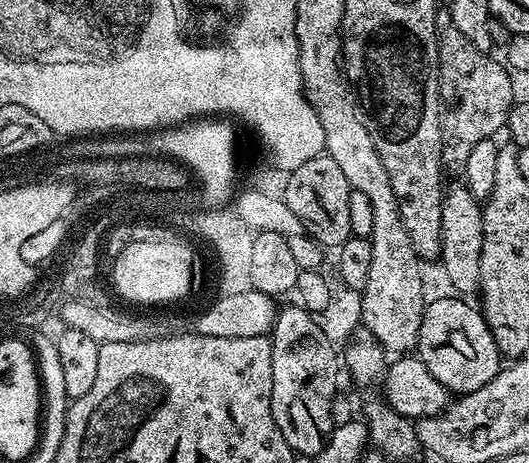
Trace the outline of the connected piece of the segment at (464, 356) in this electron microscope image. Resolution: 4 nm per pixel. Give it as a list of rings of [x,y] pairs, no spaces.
[[[458,295],[450,296],[454,297],[438,297],[435,301],[431,300],[422,312],[416,355],[424,363],[424,367],[432,371],[433,378],[442,383],[451,395],[465,395],[472,391],[480,391],[480,387],[487,385],[497,375],[504,358],[499,353],[492,331],[481,312],[466,302],[469,300]]]

